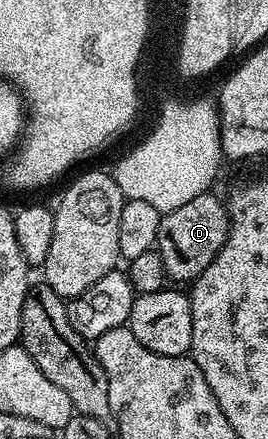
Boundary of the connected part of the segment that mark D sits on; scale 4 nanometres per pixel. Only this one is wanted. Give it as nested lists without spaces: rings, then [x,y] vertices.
[[[214,192],[196,196],[196,200],[188,200],[188,204],[162,215],[156,249],[166,265],[167,279],[174,284],[193,283],[204,272],[204,268],[216,260],[224,248],[229,231],[230,212],[227,203],[223,199],[221,202]]]

